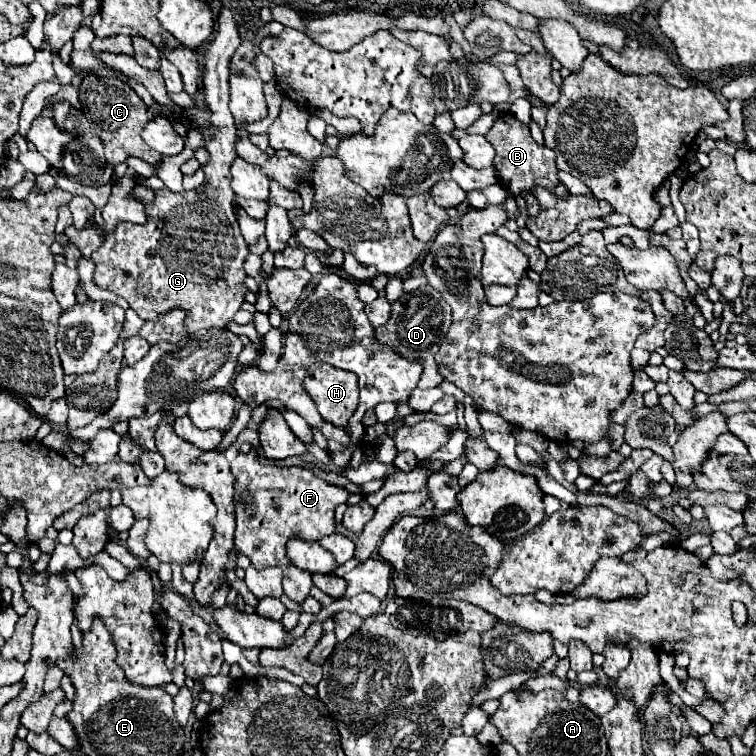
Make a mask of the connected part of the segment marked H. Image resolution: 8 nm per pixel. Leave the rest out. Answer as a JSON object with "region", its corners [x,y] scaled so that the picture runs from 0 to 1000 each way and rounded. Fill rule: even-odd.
{"region":[[[430,479],[414,481],[403,497],[403,519],[414,526],[427,556],[440,563],[462,558],[475,534],[475,511],[467,492],[446,489]]]}

